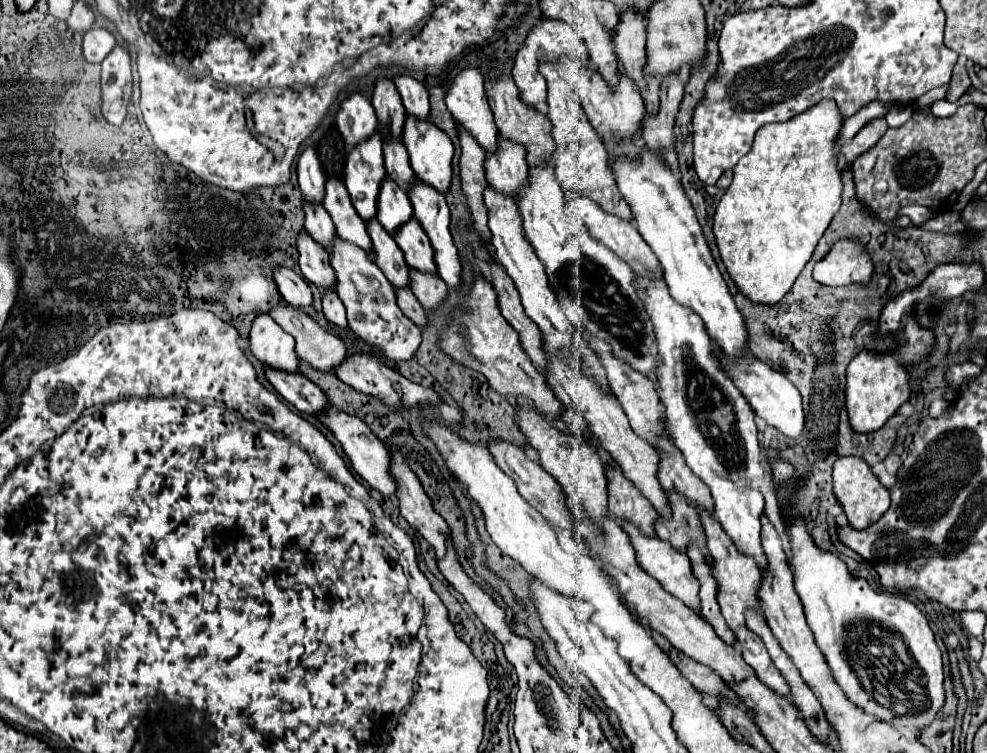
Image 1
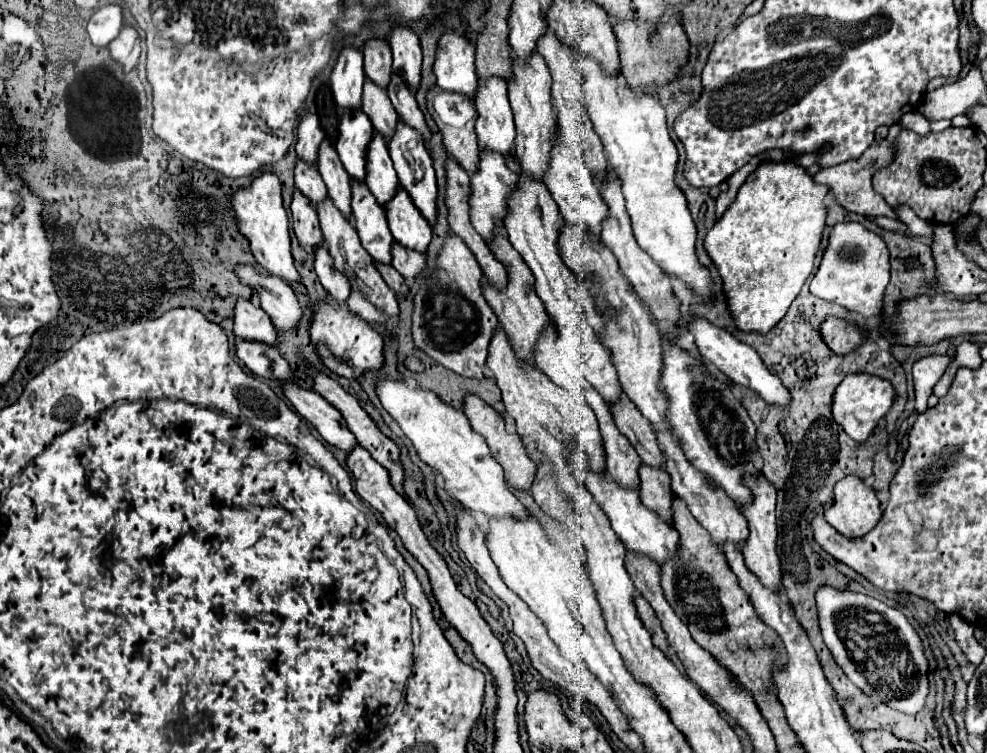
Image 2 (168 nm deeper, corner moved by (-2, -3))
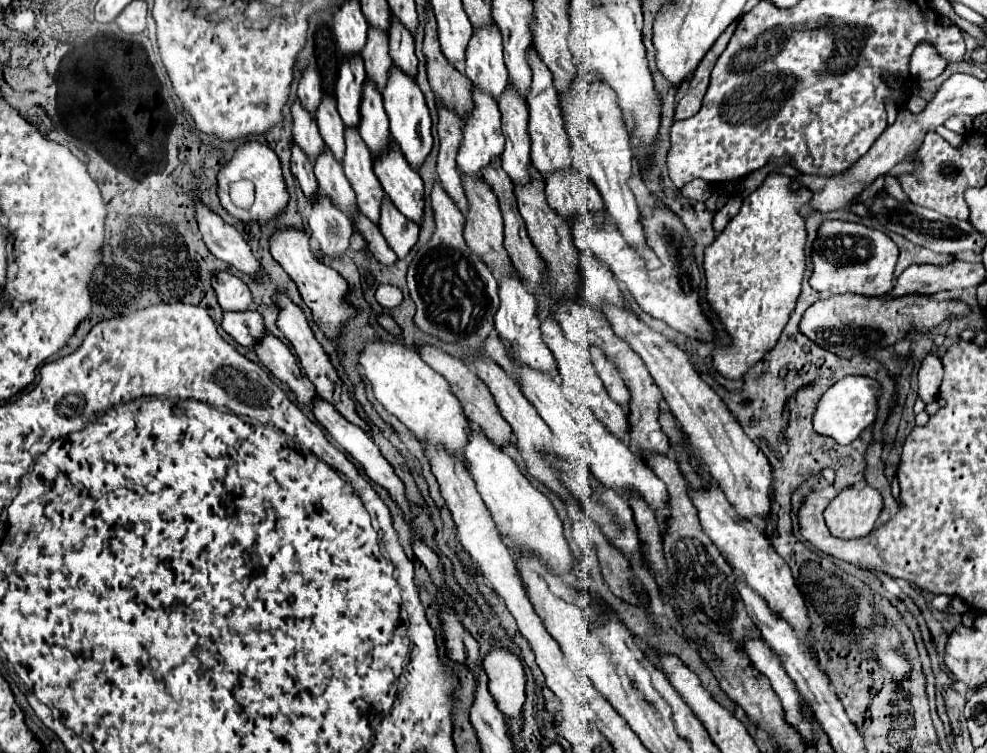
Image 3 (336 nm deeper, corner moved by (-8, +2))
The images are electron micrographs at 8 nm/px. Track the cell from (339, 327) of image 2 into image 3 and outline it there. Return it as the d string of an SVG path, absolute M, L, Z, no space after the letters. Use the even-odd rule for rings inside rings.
M277 227L275 233L269 237L269 251L271 251L273 259L289 273L289 277L299 287L303 301L313 311L313 317L315 317L315 321L319 321L319 327L323 329L325 337L331 341L341 337L345 321L355 315L355 309L345 301L345 293L349 291L347 281L335 269L327 267L325 263L321 263L313 257L309 235L297 227Z

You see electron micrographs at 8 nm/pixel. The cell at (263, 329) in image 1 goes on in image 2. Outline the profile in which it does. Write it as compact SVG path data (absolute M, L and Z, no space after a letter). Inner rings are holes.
M237 300L235 304L235 336L241 340L259 340L261 344L277 346L277 330L271 324L263 308L253 306L247 300Z

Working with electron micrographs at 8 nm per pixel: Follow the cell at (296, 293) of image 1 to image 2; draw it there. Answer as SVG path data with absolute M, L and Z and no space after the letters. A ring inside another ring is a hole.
M263 174L253 180L251 186L239 190L233 198L233 210L239 220L239 232L251 242L251 252L259 266L269 274L279 276L287 284L301 284L301 276L293 266L291 244L289 244L289 220L281 204L281 184L275 174Z

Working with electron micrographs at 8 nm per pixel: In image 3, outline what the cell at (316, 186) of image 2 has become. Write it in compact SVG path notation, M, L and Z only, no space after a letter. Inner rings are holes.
M293 103L291 105L291 115L293 115L293 125L291 125L291 131L293 131L293 139L295 143L307 153L307 157L311 161L315 161L315 157L323 151L325 143L319 135L319 129L317 129L317 121L313 115L309 115L301 103Z

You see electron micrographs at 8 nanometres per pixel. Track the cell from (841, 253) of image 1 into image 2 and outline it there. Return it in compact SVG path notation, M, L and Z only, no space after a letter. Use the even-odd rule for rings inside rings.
M859 222L835 224L821 266L811 280L811 294L845 306L865 320L867 330L879 330L883 322L881 300L889 282L889 252L885 242Z

